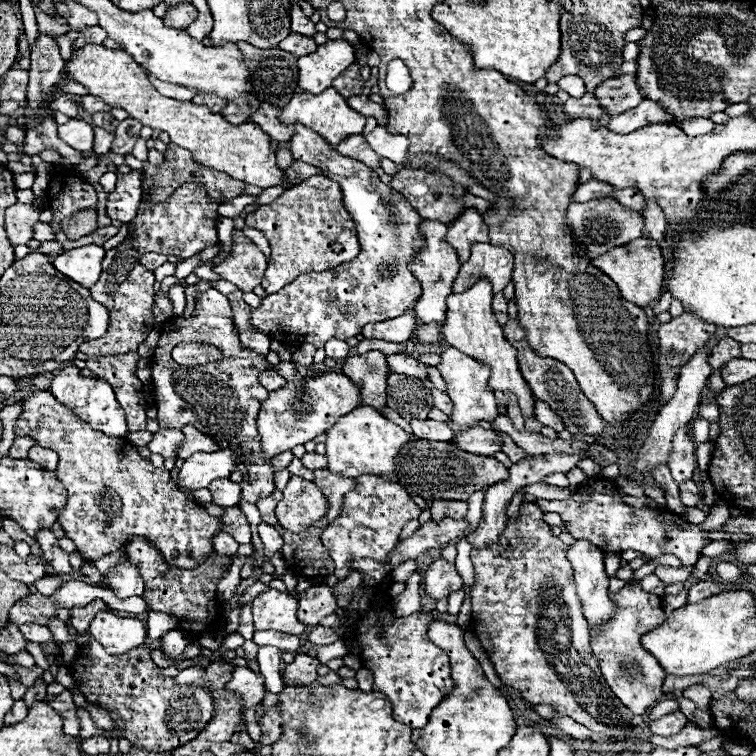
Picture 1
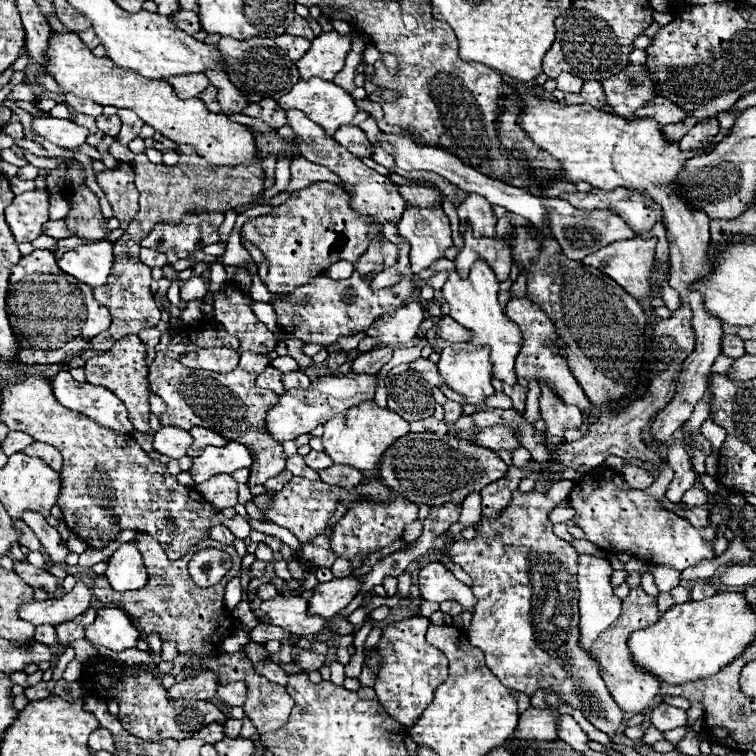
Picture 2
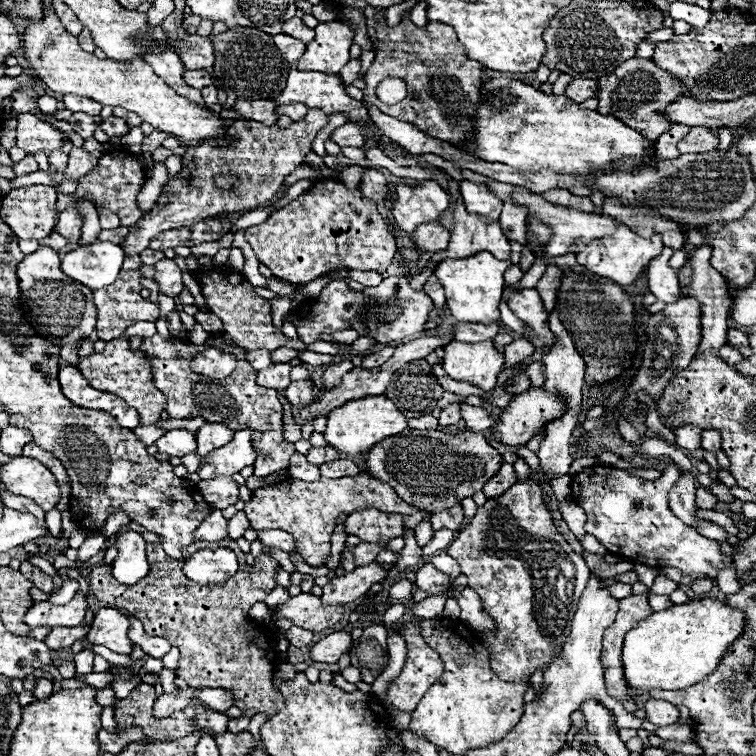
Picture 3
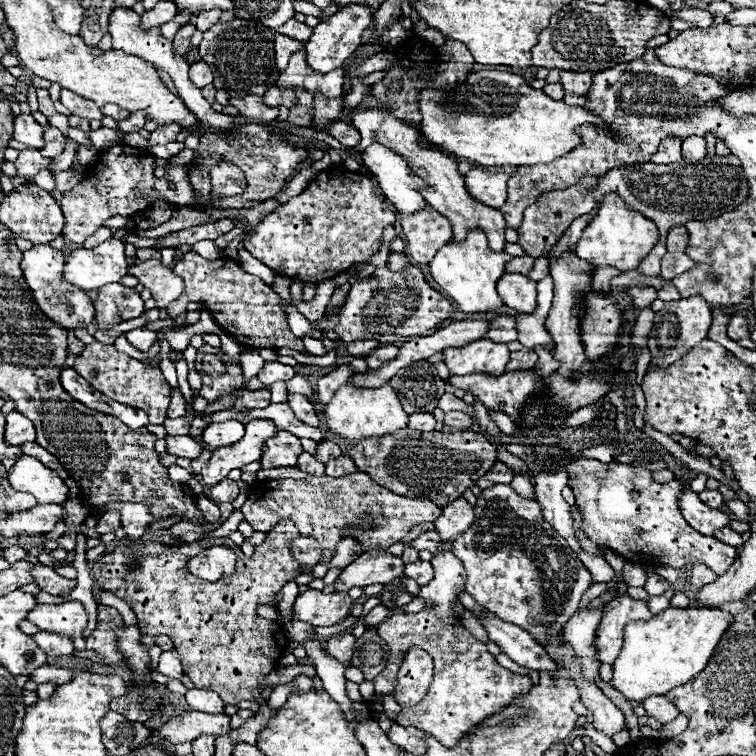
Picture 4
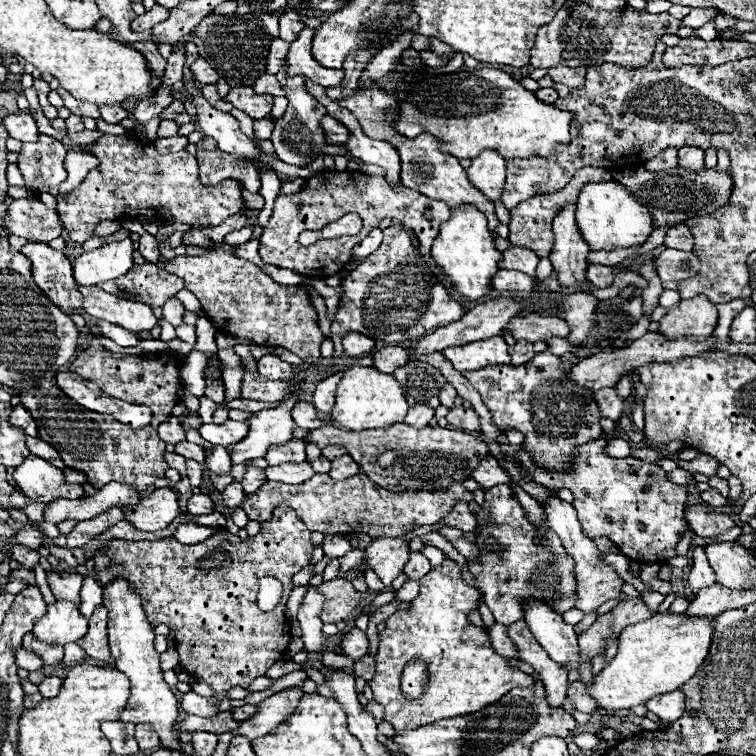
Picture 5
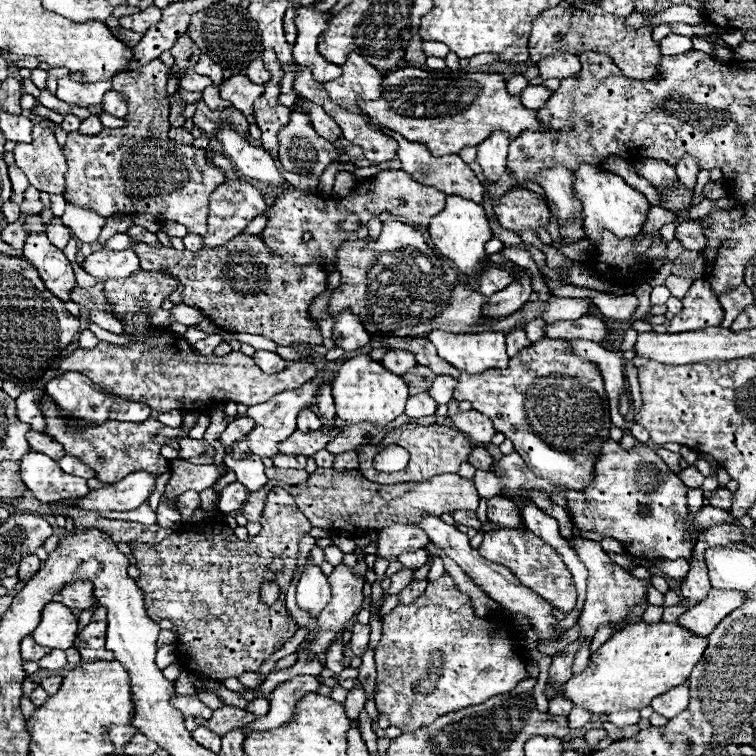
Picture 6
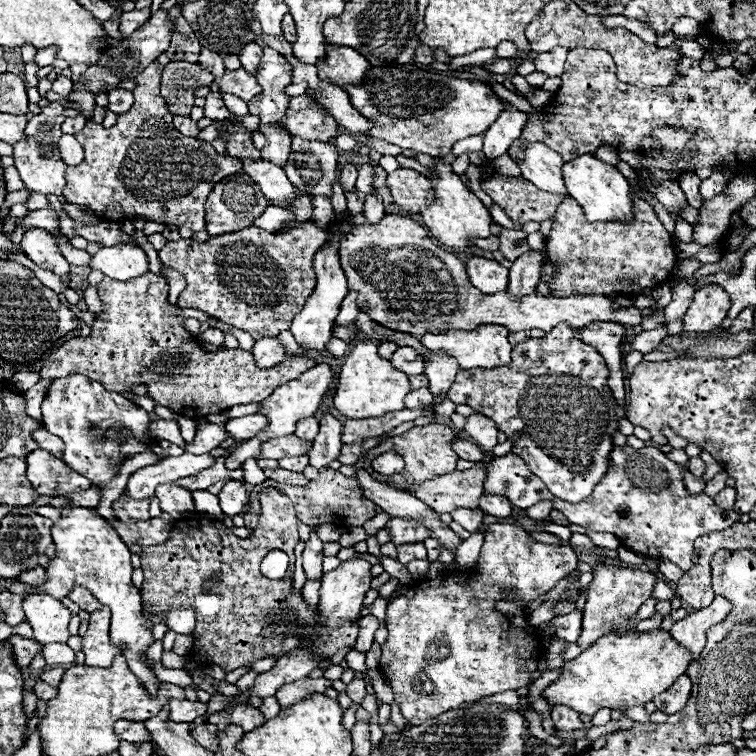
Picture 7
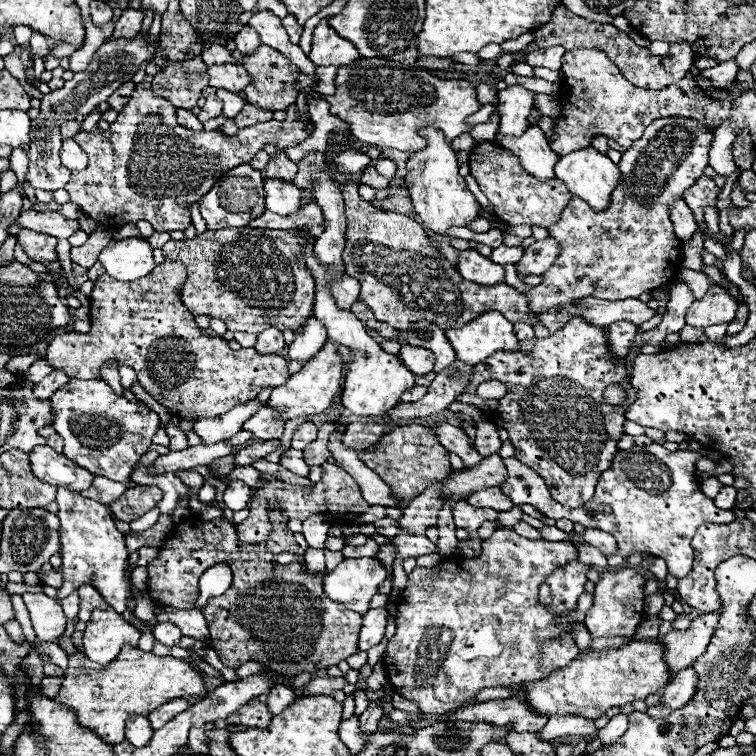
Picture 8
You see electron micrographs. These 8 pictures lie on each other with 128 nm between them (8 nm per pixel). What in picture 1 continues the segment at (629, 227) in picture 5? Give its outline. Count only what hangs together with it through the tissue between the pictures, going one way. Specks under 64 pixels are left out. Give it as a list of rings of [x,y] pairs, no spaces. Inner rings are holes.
[[[642,238],[630,244],[624,244],[622,248],[612,248],[610,252],[594,258],[592,266],[600,268],[606,276],[610,276],[616,282],[622,298],[636,304],[638,308],[648,308],[660,296],[660,290],[664,284],[664,258],[662,258],[660,244],[654,240]]]

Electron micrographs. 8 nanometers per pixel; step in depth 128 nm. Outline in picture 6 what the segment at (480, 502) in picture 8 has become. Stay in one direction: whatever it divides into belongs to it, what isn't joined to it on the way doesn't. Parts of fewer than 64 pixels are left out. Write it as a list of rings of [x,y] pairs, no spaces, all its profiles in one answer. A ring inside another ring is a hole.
[[[494,496],[494,500],[488,500],[488,520],[498,528],[526,528],[516,502],[508,496]]]

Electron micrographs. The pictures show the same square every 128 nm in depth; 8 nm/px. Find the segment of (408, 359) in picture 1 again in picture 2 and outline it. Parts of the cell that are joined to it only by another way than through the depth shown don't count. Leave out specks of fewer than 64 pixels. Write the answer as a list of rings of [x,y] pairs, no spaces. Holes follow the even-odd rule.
[[[418,358],[418,360],[410,362],[410,368],[416,370],[416,372],[420,372],[420,376],[424,376],[432,386],[436,386],[436,388],[442,388],[442,386],[444,386],[444,380],[442,380],[442,376],[438,374],[436,364],[430,362],[428,358]]]

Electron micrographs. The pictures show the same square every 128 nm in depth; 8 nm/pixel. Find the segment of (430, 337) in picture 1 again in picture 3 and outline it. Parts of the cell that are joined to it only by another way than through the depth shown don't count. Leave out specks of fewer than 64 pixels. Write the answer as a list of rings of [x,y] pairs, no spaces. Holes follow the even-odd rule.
[[[460,322],[454,326],[454,340],[458,342],[484,342],[492,340],[498,334],[498,324],[466,324]]]

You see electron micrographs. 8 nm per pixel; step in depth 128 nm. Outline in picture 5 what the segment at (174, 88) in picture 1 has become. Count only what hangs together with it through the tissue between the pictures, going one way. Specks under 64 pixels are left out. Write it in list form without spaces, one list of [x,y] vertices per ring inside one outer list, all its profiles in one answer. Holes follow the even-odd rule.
[[[198,58],[198,60],[190,66],[190,70],[194,72],[194,78],[196,78],[200,84],[216,84],[216,82],[218,82],[218,74],[216,74],[214,68],[212,68],[206,60],[202,60],[202,58]]]

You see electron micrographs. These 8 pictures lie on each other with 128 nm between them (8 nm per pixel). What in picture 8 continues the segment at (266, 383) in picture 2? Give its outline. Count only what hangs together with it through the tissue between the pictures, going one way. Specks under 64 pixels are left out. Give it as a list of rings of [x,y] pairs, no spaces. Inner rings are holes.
[[[270,326],[270,328],[266,328],[264,332],[258,334],[258,340],[256,340],[256,346],[254,346],[254,348],[256,348],[260,354],[276,354],[276,352],[280,352],[284,346],[286,346],[286,344],[284,344],[282,332],[280,332],[278,328]]]

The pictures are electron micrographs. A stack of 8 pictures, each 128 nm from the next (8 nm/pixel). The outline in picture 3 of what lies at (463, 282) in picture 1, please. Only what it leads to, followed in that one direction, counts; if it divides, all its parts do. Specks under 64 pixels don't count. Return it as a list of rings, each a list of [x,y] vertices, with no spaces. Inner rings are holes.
[[[458,198],[458,202],[456,202],[456,210],[454,210],[454,232],[452,232],[452,236],[450,236],[450,244],[448,244],[448,248],[434,253],[422,273],[410,276],[411,287],[416,290],[422,289],[427,282],[427,279],[434,272],[429,266],[437,264],[442,258],[454,258],[454,260],[460,260],[460,258],[474,256],[474,254],[478,254],[478,252],[482,252],[482,250],[484,250],[484,252],[492,252],[492,256],[498,258],[498,260],[508,260],[508,258],[510,258],[510,242],[506,240],[506,236],[502,236],[500,224],[498,224],[498,222],[488,224],[484,218],[474,216],[474,214],[468,214],[468,212],[464,210],[462,198]]]

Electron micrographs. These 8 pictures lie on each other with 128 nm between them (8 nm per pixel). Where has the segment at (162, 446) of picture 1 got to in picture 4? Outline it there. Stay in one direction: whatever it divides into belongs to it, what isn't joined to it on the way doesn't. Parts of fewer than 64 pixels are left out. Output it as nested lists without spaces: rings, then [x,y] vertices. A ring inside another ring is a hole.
[[[166,436],[166,452],[178,458],[196,458],[202,452],[202,446],[186,436]]]

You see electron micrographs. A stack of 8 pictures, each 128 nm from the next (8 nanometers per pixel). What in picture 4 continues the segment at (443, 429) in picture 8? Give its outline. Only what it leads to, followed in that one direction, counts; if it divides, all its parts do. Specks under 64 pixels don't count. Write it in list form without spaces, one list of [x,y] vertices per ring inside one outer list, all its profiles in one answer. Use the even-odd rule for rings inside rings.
[[[496,462],[494,468],[486,476],[482,476],[482,480],[478,480],[478,486],[482,490],[486,490],[486,488],[492,488],[496,484],[510,484],[512,478],[514,478],[514,470],[502,462]]]

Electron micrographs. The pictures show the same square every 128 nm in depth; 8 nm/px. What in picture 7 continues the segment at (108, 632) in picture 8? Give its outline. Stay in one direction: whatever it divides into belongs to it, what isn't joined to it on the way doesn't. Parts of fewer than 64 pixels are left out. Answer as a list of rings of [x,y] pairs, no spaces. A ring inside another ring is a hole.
[[[102,608],[90,614],[88,632],[82,636],[82,652],[86,654],[88,666],[110,668],[114,656],[120,654],[118,646],[110,644],[110,608]]]

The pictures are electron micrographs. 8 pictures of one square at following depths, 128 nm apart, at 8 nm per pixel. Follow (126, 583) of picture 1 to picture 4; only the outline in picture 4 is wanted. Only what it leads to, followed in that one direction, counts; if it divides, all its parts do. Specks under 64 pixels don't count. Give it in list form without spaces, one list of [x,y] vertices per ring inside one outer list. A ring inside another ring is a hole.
[[[138,502],[138,504],[106,504],[106,512],[108,510],[118,510],[122,514],[122,528],[124,528],[126,540],[130,544],[140,540],[140,536],[146,532],[146,526],[150,522],[154,522],[146,502],[144,504],[142,502]]]

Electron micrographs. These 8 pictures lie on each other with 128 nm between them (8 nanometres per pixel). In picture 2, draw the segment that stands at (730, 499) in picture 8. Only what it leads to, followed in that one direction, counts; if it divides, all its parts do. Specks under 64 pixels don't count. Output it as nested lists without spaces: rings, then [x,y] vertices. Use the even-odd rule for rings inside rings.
[[[690,488],[690,490],[686,490],[684,492],[684,496],[682,496],[682,502],[684,504],[688,504],[688,506],[702,506],[702,504],[706,504],[708,502],[708,496],[706,496],[706,492],[704,490],[700,490],[700,488]]]

